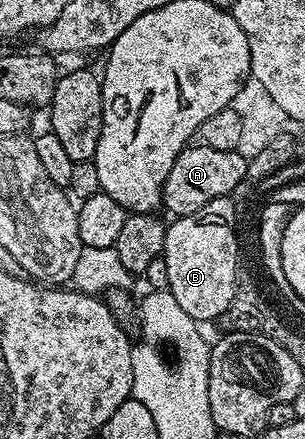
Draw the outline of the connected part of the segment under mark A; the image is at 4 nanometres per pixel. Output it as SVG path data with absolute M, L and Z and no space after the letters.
M194 144L188 146L172 162L172 170L168 170L168 178L164 182L161 207L171 212L171 217L196 214L200 206L208 206L221 196L230 196L239 182L246 179L247 157L241 151L208 150L208 146Z

